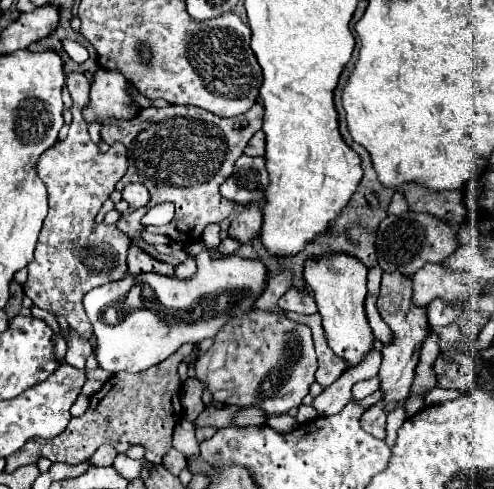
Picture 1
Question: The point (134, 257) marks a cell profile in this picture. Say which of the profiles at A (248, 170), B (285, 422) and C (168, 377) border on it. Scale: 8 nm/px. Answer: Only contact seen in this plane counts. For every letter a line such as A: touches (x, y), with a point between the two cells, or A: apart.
A: apart
B: apart
C: apart

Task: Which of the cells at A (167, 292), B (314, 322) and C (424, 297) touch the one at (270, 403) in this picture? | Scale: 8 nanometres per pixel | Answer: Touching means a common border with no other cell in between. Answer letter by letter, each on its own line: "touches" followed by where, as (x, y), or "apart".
A: touches (231, 318)
B: touches (312, 339)
C: apart

